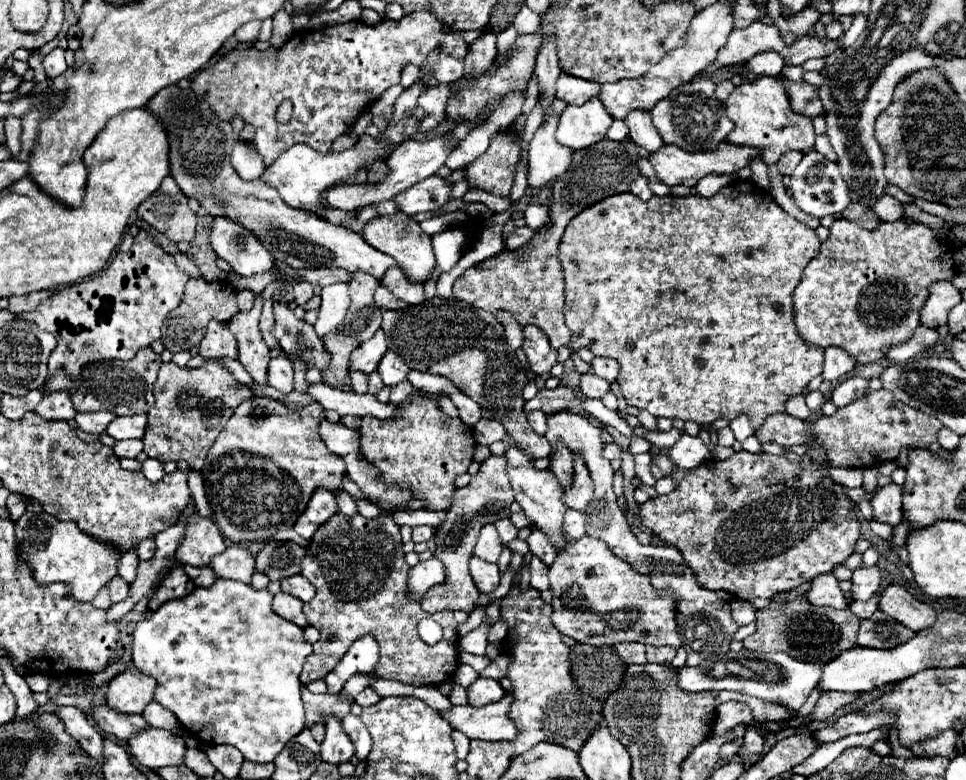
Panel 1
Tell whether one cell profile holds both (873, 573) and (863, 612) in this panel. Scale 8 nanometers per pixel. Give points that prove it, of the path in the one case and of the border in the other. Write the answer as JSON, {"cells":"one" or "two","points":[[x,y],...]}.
{"cells":"two","points":[[851,601],[865,602],[870,600],[870,598],[873,598],[873,595],[875,593],[879,592]]}

